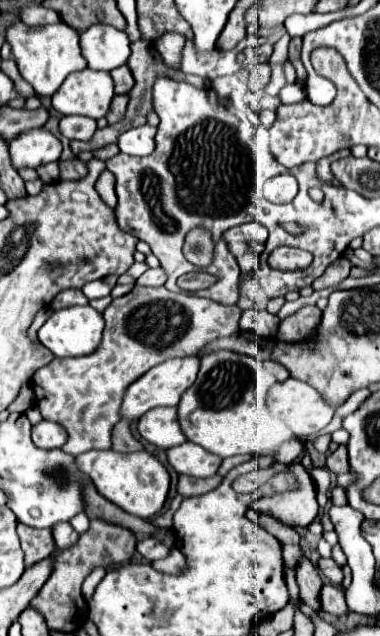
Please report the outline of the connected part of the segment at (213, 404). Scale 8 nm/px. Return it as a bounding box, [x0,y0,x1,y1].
[178,350,294,476]

